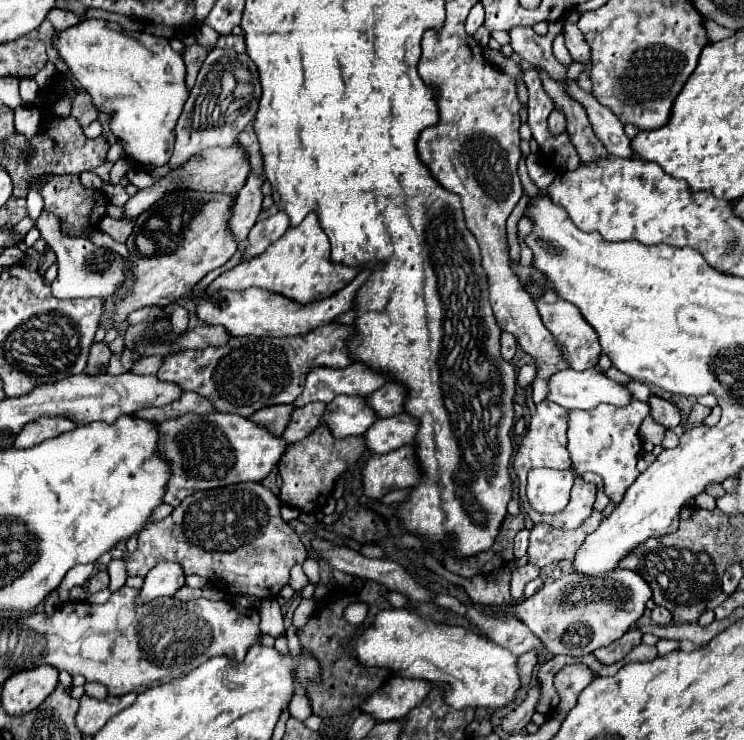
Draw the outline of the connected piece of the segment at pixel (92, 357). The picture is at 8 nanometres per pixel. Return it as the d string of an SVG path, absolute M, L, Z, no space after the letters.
M104 342L94 343L91 347L87 367L84 372L92 376L104 374L104 367L108 365L111 356L112 353L107 344Z

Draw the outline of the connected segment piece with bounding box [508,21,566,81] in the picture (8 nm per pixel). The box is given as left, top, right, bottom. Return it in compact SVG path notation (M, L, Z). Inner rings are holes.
M554 21L550 23L550 31L548 35L536 35L532 29L524 29L524 27L516 27L510 29L510 45L512 49L526 59L528 63L532 63L534 67L542 67L546 69L554 79L562 79L566 81L566 71L564 65L558 63L552 55L552 39L562 31L562 21Z

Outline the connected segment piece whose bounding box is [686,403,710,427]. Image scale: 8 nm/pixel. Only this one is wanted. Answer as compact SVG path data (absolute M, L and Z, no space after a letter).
M696 403L696 405L692 407L692 411L690 411L690 415L688 415L688 421L686 421L686 423L688 423L688 425L692 425L692 427L694 427L694 425L700 425L708 413L710 413L710 409L708 409L708 407L704 407L704 405L698 405L698 403Z

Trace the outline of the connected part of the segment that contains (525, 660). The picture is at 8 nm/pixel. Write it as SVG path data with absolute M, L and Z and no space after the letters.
M524 653L518 657L518 675L520 675L520 689L526 691L534 681L534 667L536 667L536 653Z

